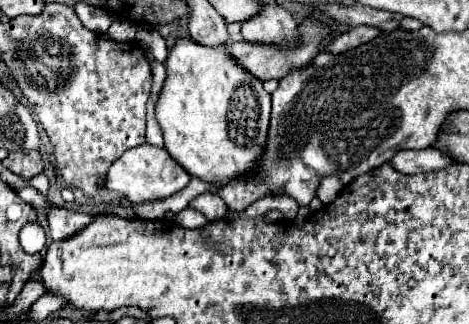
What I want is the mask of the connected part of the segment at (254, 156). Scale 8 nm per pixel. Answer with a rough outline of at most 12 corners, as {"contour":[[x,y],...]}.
{"contour":[[177,39],[165,149],[221,189],[253,181],[271,95],[225,47]]}

